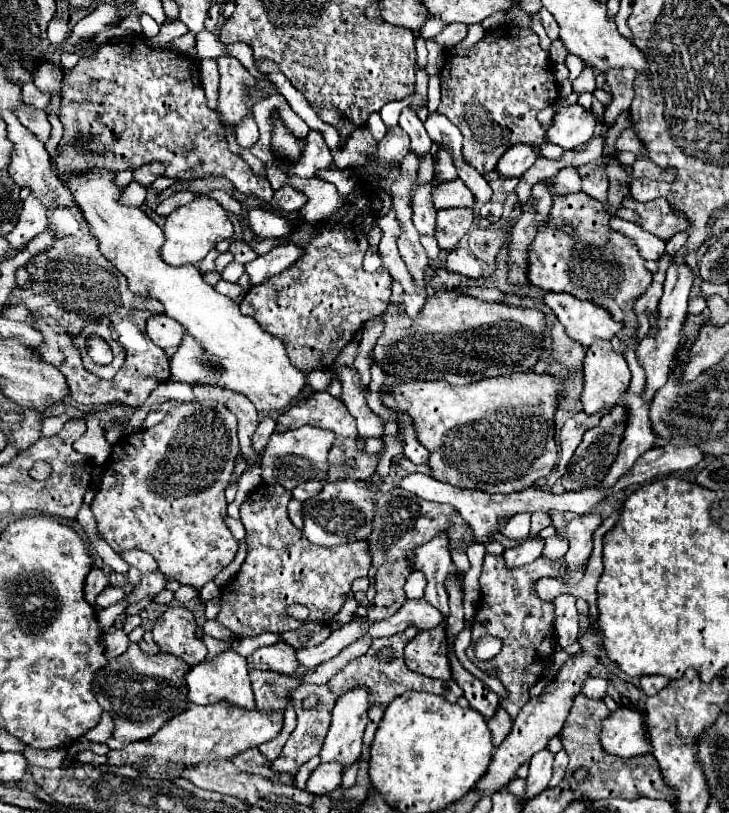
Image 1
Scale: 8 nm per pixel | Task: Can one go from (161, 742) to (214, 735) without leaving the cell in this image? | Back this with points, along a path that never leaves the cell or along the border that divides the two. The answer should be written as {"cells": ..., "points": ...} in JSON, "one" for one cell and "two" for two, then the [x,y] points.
{"cells":"one","points":[[188,720]]}

